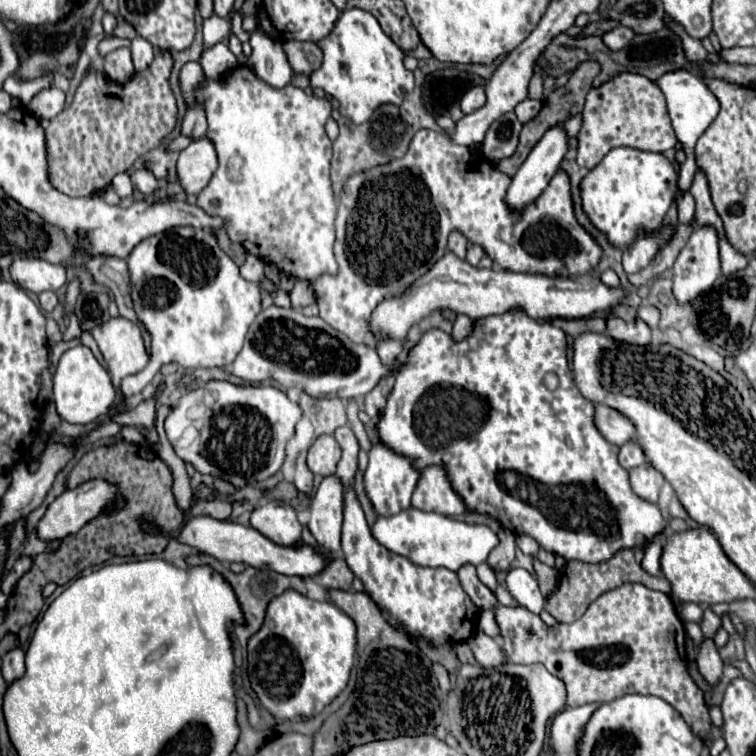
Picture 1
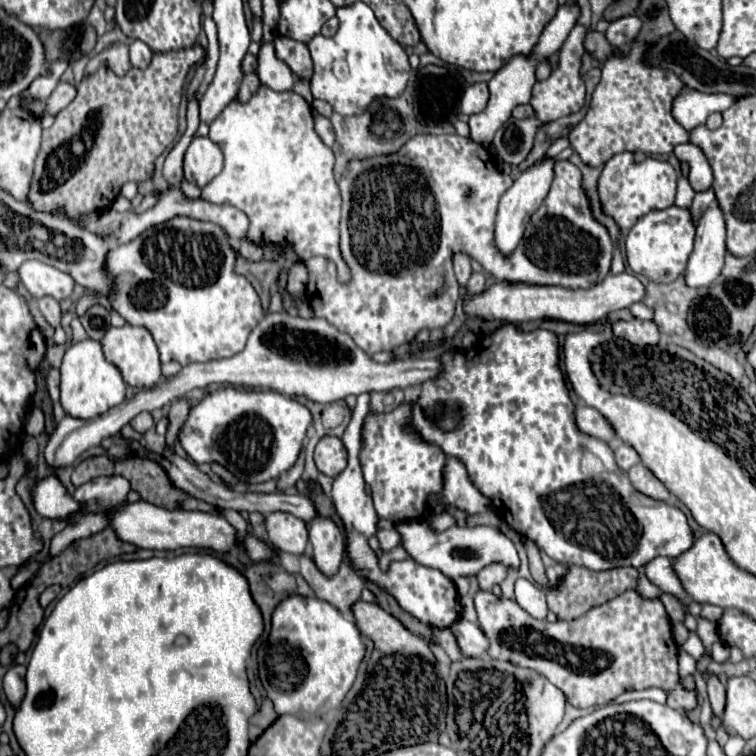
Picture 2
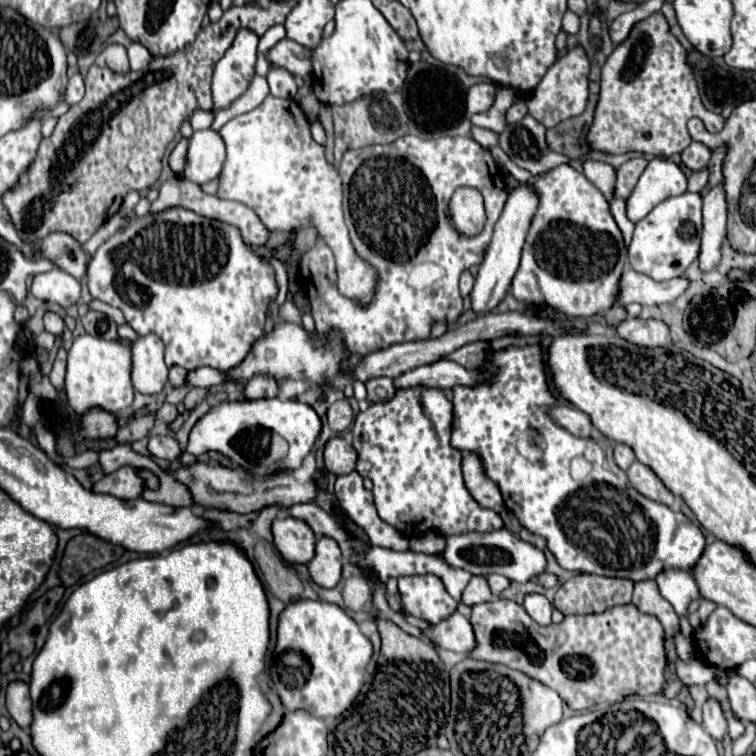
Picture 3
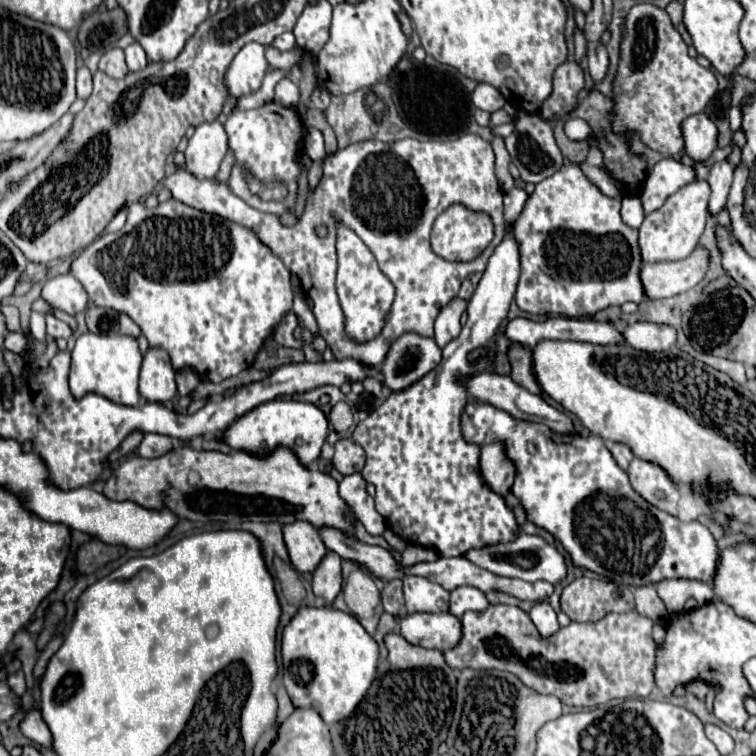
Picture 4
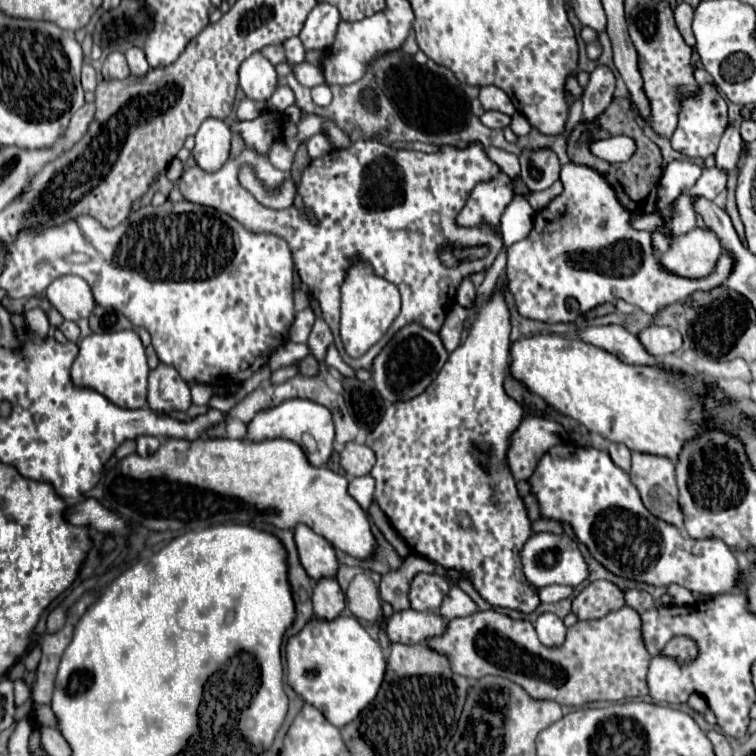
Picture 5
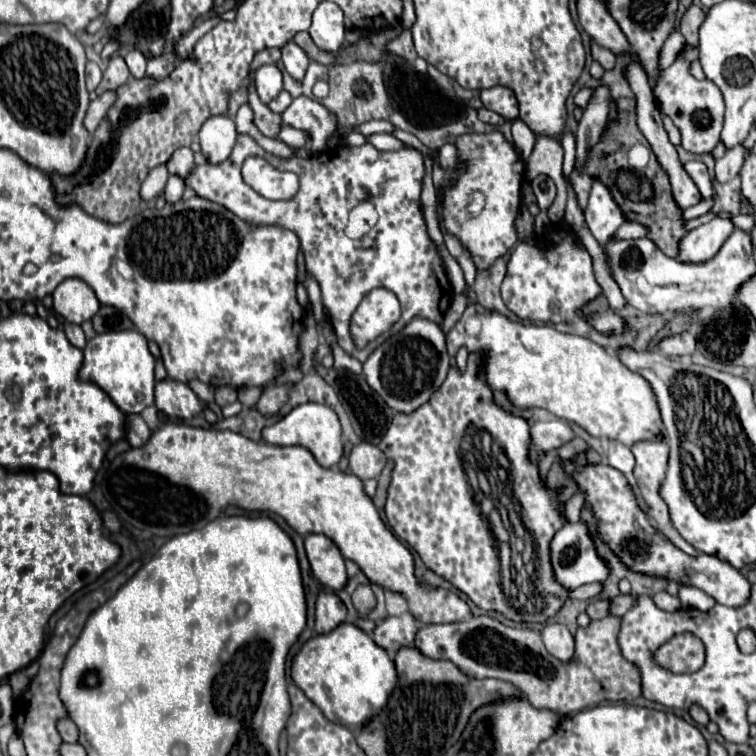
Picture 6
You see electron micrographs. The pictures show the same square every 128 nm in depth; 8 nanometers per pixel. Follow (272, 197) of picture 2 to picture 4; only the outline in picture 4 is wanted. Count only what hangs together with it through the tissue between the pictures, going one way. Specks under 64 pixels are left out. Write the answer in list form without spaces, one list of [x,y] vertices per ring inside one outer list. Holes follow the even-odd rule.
[[[274,102],[256,108],[256,110],[236,110],[224,124],[228,134],[228,144],[236,154],[236,164],[232,168],[228,186],[236,196],[240,196],[244,202],[254,206],[256,210],[270,212],[270,214],[282,214],[286,208],[296,206],[296,188],[298,188],[298,176],[300,176],[300,164],[296,162],[296,150],[302,142],[302,128],[300,118],[290,108],[278,106]],[[244,168],[250,168],[252,174],[264,182],[270,182],[274,178],[288,184],[288,196],[282,202],[262,202],[258,196],[250,194],[244,178]],[[338,228],[338,278],[336,278],[336,290],[340,298],[340,306],[344,312],[344,330],[346,336],[358,344],[374,340],[388,318],[388,312],[394,302],[396,288],[394,284],[380,272],[376,260],[372,258],[372,252],[368,246],[348,228]]]

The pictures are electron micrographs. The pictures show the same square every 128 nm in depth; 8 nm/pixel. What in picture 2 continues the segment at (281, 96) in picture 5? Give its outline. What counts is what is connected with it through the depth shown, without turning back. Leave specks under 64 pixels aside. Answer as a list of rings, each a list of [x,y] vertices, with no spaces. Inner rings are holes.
[[[264,44],[258,54],[258,70],[256,70],[260,82],[276,92],[288,92],[294,86],[294,74],[292,70],[276,58],[272,44]]]

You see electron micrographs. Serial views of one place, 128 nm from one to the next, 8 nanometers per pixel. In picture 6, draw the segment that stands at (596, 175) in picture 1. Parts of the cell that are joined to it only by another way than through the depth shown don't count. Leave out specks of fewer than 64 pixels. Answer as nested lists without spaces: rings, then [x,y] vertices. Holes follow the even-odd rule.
[[[690,160],[684,164],[684,170],[688,172],[688,176],[694,180],[694,184],[698,186],[702,198],[712,198],[714,196],[714,188],[712,188],[712,176],[708,174],[708,168],[704,162],[700,160]]]

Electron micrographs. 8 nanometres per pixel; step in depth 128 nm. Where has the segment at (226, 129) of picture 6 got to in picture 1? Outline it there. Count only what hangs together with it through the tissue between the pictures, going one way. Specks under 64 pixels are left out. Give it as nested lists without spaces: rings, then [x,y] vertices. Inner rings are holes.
[[[208,138],[194,140],[180,152],[176,172],[186,194],[198,194],[206,188],[218,168],[218,154]]]

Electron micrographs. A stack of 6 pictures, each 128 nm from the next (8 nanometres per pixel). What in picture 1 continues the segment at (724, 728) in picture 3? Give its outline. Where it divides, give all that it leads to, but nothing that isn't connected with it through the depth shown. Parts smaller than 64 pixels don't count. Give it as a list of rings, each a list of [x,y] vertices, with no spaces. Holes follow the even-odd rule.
[[[702,642],[702,648],[696,656],[696,664],[700,674],[704,676],[704,680],[716,688],[720,678],[722,678],[722,670],[724,670],[724,662],[718,656],[718,648],[714,646],[714,642]]]

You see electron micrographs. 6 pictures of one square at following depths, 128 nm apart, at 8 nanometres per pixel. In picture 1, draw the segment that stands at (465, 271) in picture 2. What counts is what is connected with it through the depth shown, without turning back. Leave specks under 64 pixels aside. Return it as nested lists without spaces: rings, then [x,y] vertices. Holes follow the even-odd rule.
[[[452,232],[448,238],[448,250],[452,254],[456,254],[460,260],[466,260],[466,240],[464,236],[460,236],[460,232]]]

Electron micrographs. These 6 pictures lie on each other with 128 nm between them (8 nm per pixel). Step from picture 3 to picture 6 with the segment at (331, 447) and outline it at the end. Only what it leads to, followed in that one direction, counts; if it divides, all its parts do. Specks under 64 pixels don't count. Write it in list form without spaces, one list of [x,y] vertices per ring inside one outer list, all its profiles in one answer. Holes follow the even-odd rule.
[[[362,442],[354,446],[348,460],[350,460],[352,474],[356,474],[362,480],[378,478],[388,462],[384,452],[376,444],[370,444],[370,442]]]

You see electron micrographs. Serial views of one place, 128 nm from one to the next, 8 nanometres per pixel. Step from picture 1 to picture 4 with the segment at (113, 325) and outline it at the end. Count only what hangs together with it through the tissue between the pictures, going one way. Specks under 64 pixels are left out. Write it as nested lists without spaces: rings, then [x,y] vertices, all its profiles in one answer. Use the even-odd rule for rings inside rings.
[[[150,348],[144,354],[140,370],[140,396],[148,402],[170,402],[178,396],[176,372],[162,348]]]

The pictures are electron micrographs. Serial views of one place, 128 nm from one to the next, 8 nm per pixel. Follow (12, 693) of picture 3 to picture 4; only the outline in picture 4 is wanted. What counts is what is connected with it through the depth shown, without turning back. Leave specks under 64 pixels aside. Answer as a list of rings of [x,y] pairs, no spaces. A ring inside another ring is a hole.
[[[32,710],[26,714],[26,720],[20,724],[20,730],[24,736],[28,736],[32,742],[44,746],[44,748],[52,748],[52,734],[48,724],[42,720],[40,712]]]

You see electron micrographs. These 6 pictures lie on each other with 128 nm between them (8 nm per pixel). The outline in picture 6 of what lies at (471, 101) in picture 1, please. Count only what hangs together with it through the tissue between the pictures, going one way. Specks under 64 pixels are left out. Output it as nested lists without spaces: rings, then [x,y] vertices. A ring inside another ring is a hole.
[[[494,86],[494,88],[482,90],[480,98],[482,98],[484,108],[498,112],[502,118],[506,118],[506,120],[518,118],[518,100],[510,88]]]

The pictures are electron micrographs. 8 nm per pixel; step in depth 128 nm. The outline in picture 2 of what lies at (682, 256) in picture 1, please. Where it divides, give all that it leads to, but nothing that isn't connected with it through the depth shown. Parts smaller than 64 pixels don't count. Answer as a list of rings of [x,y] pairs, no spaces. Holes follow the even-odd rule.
[[[712,204],[700,218],[696,242],[686,268],[686,284],[692,288],[712,284],[726,256],[726,220],[718,204]]]

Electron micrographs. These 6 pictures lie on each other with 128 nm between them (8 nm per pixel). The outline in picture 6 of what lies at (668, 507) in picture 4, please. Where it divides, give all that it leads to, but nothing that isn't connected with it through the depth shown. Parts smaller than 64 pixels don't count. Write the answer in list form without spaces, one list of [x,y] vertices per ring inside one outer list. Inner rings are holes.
[[[658,434],[652,440],[640,440],[632,446],[632,454],[636,458],[636,468],[634,468],[634,478],[640,486],[640,492],[650,508],[652,520],[660,524],[660,532],[670,538],[682,552],[690,556],[698,556],[698,552],[680,538],[680,534],[668,524],[668,510],[666,504],[658,496],[658,488],[664,480],[666,472],[666,460],[668,460],[668,444],[664,440],[664,434]]]

